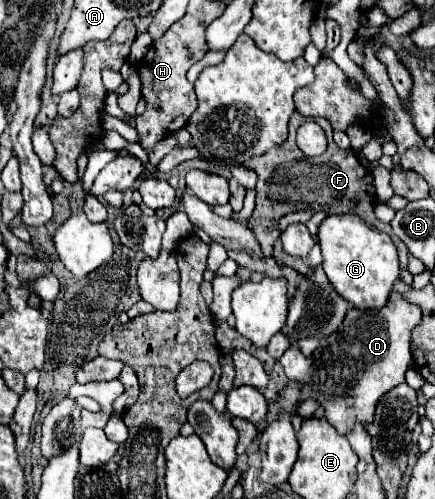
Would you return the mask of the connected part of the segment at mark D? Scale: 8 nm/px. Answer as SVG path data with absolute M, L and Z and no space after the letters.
M393 293L383 309L349 309L339 335L333 333L327 337L313 357L307 359L299 349L289 347L279 363L289 379L303 383L303 397L317 399L325 407L325 419L345 435L355 419L361 423L371 421L379 397L405 381L403 375L411 367L411 333L419 321L419 305Z

